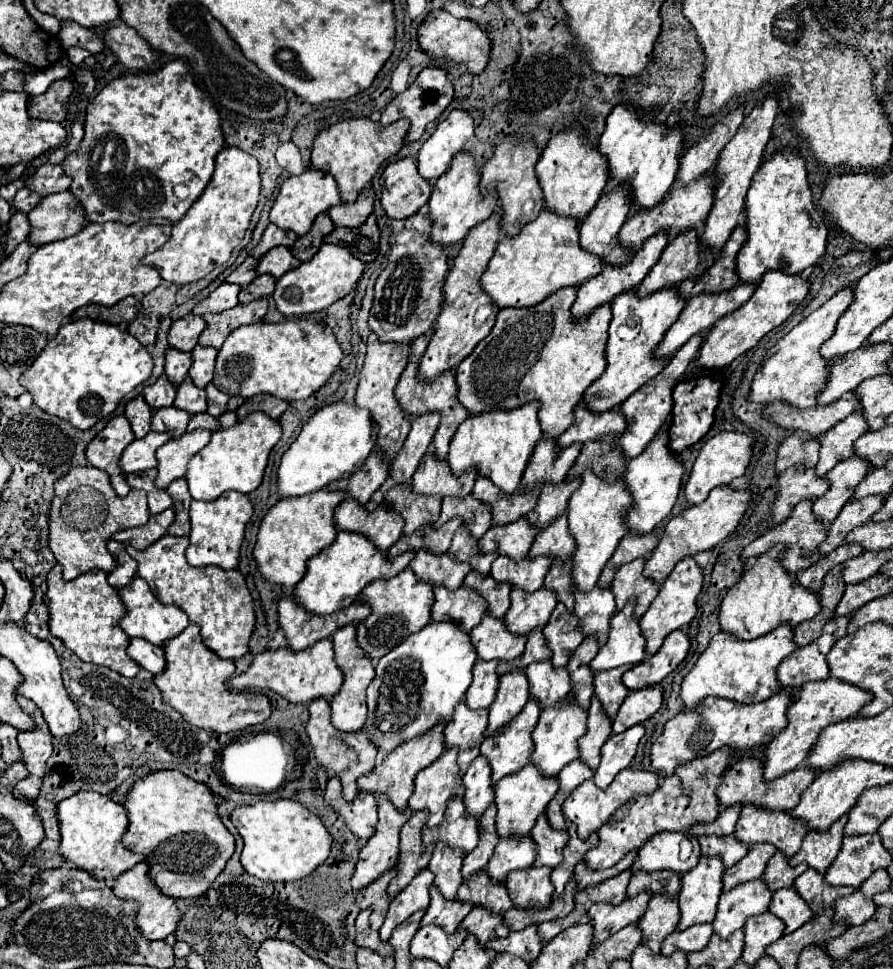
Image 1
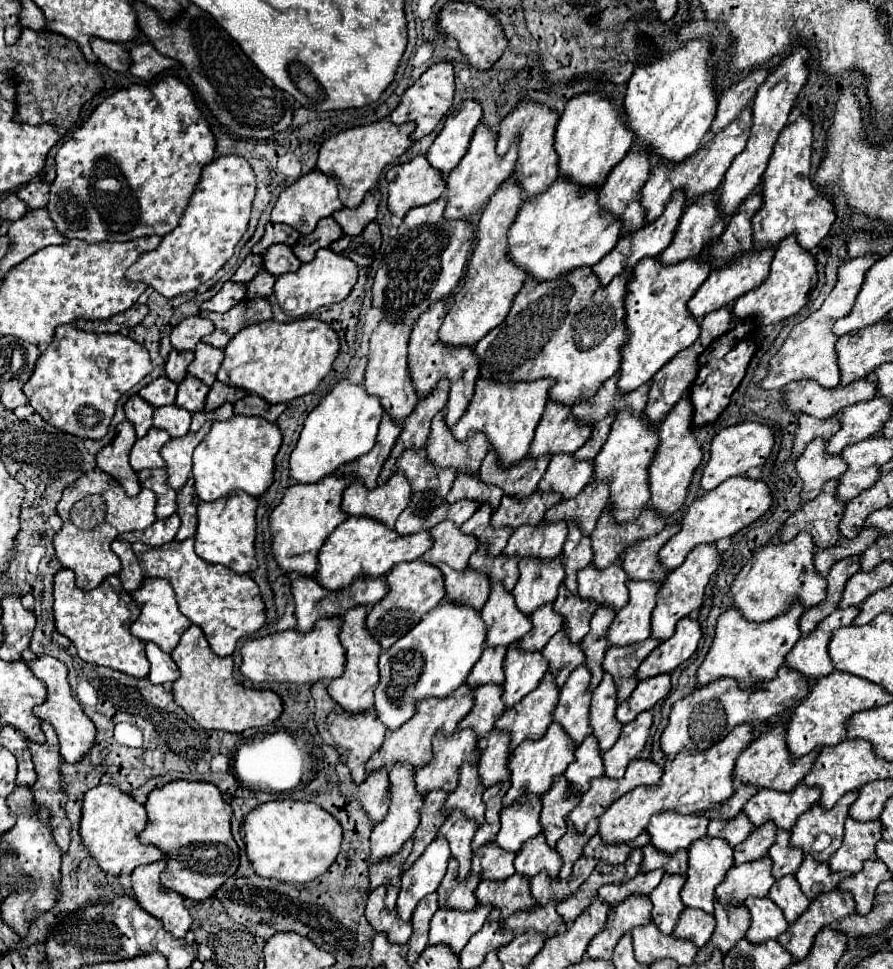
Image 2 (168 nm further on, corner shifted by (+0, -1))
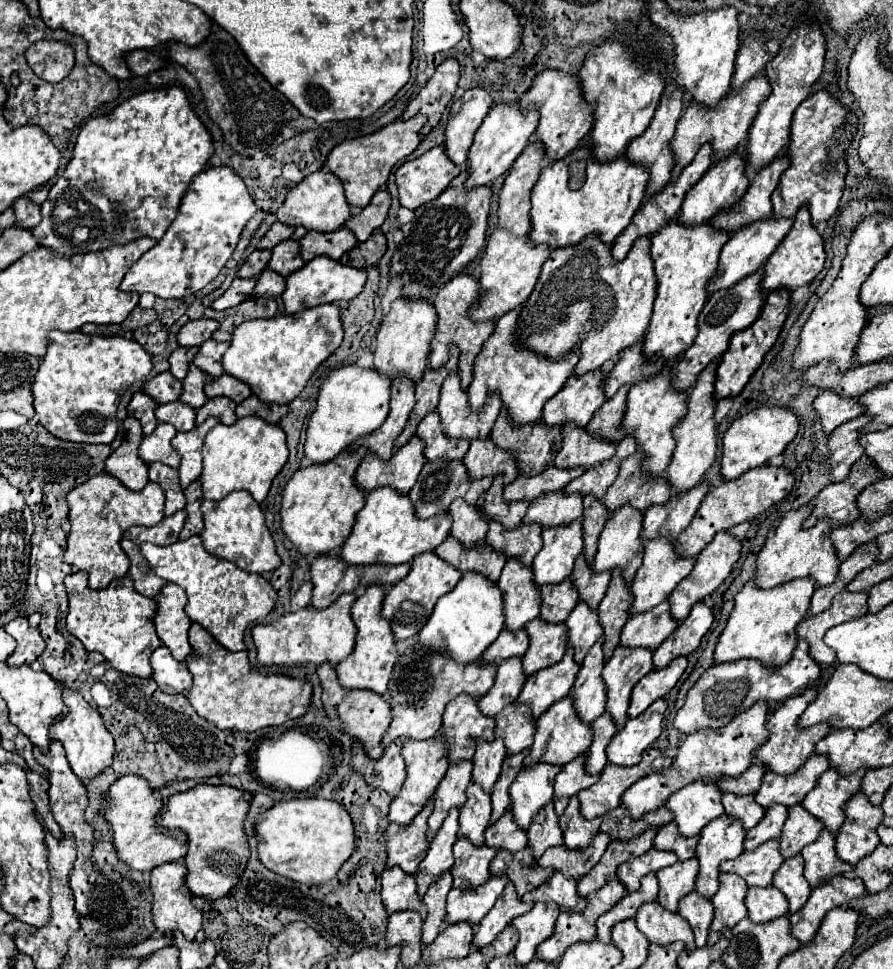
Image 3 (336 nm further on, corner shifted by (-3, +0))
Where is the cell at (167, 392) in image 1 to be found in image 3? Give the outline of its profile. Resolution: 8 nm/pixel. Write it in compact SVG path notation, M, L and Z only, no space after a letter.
M162 372L144 384L144 392L148 392L158 404L168 404L178 400L182 394L182 382L176 380L170 372Z

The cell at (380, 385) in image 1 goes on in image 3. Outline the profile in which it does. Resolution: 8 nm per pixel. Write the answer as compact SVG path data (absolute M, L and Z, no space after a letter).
M396 298L390 306L390 312L382 318L380 330L376 334L376 350L374 350L374 368L382 374L406 374L414 382L424 374L430 358L430 340L436 332L438 314L434 304L428 298L410 300L410 298Z

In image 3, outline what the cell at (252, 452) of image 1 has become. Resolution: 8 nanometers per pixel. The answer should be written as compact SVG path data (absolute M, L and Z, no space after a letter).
M240 418L232 426L214 426L204 440L204 470L200 476L206 500L222 500L234 490L248 490L256 502L268 496L272 480L288 460L286 434L280 426L268 424L260 418Z

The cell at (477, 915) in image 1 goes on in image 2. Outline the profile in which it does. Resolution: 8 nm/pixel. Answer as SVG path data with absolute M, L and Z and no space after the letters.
M513 875L505 883L485 883L481 881L477 891L477 905L489 905L501 911L499 923L503 925L505 919L517 911L529 911L533 907L533 897L529 891L529 881L521 879L521 875Z

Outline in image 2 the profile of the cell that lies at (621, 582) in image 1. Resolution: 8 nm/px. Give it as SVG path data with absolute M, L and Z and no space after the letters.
M679 525L665 527L661 535L653 535L653 539L645 539L641 547L629 547L629 551L623 557L623 571L631 581L657 581L663 583L667 577L667 571L657 563L658 553L667 543L669 537L673 537L679 531Z

